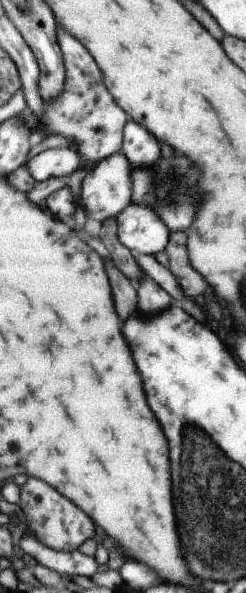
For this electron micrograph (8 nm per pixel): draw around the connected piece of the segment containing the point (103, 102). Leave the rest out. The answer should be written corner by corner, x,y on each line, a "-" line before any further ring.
56,26
56,43
60,49
64,68
60,95
56,95
56,99
52,101
48,99
42,101
44,107
38,119
25,110
21,113
21,118
34,139
36,134
40,136
55,134
69,141
70,148
78,153
78,157
81,157
81,166
85,168
94,165
101,158
112,156
121,149
124,127
129,120
104,87
102,74
89,50
77,38
70,37
69,33
58,26

